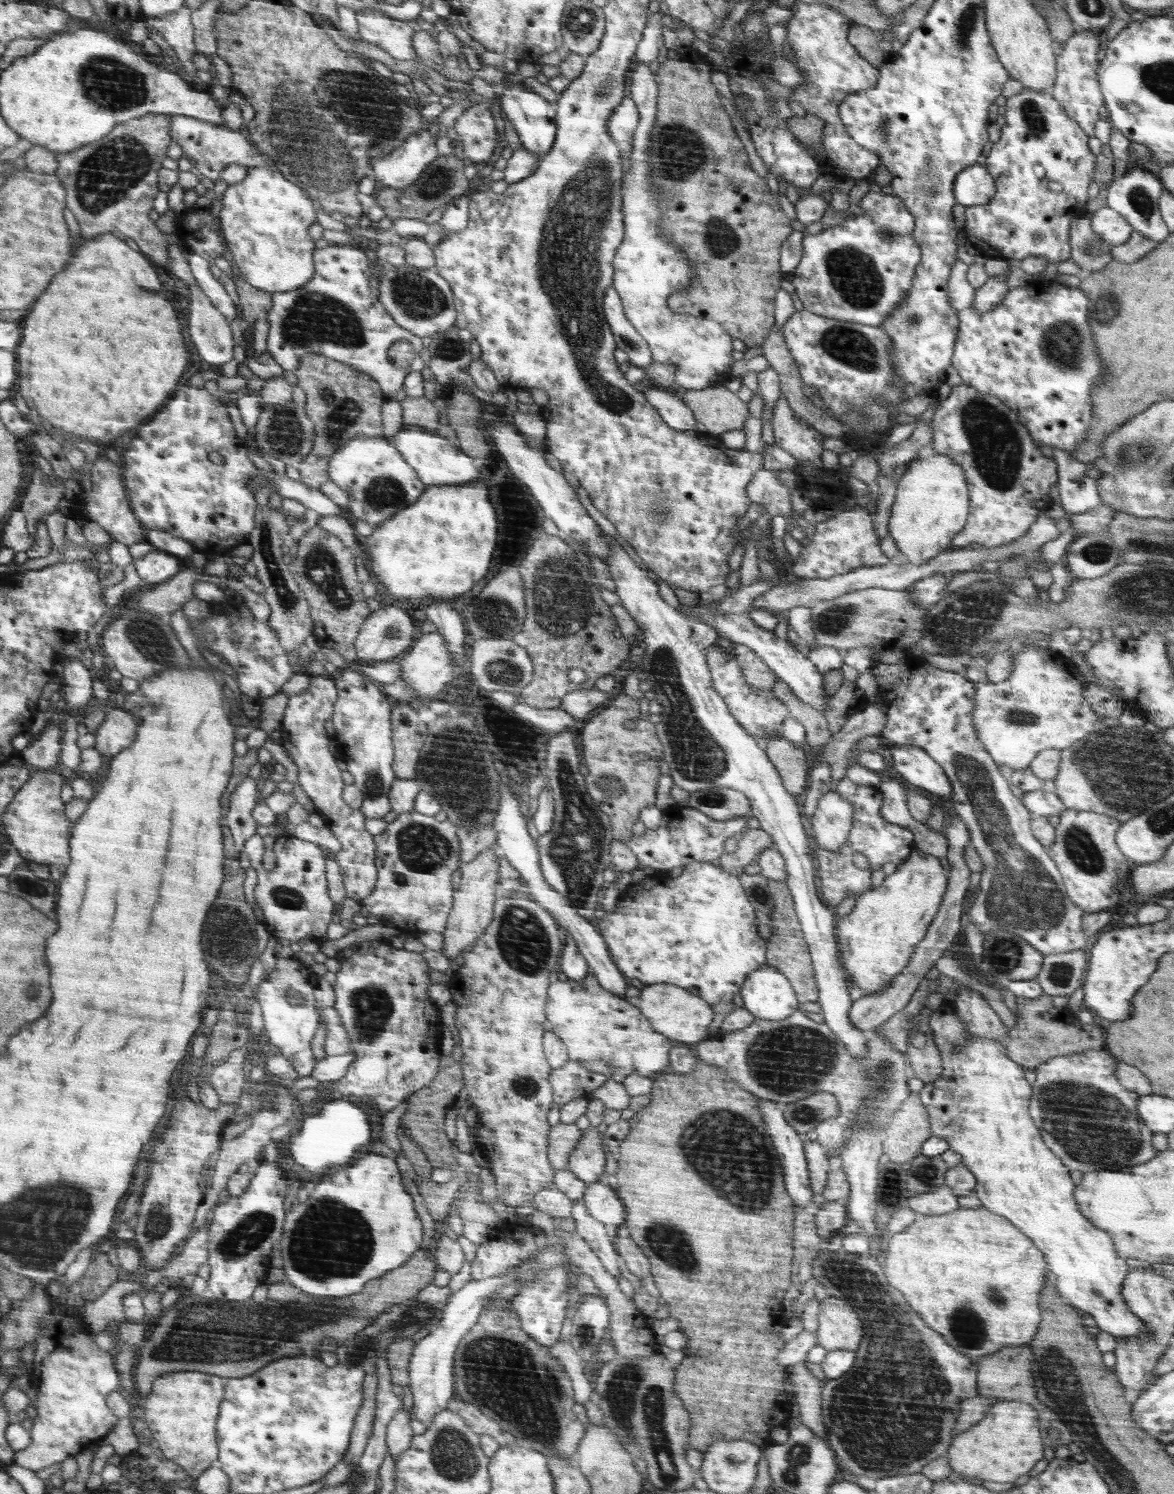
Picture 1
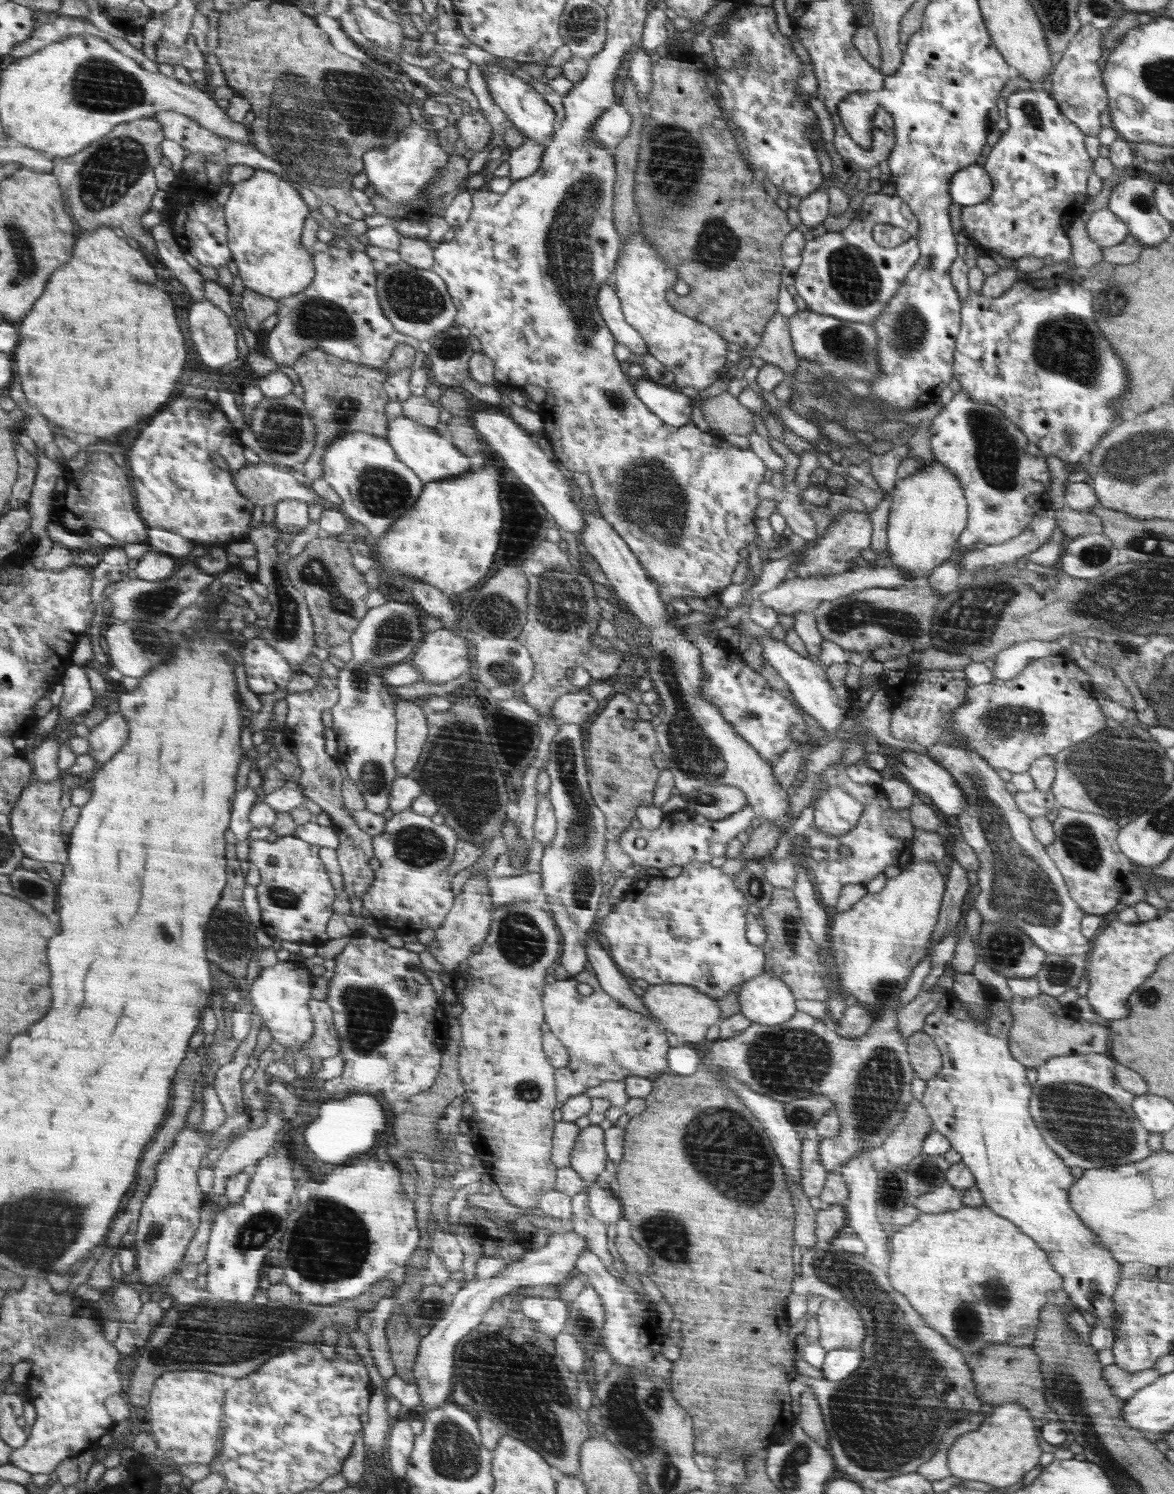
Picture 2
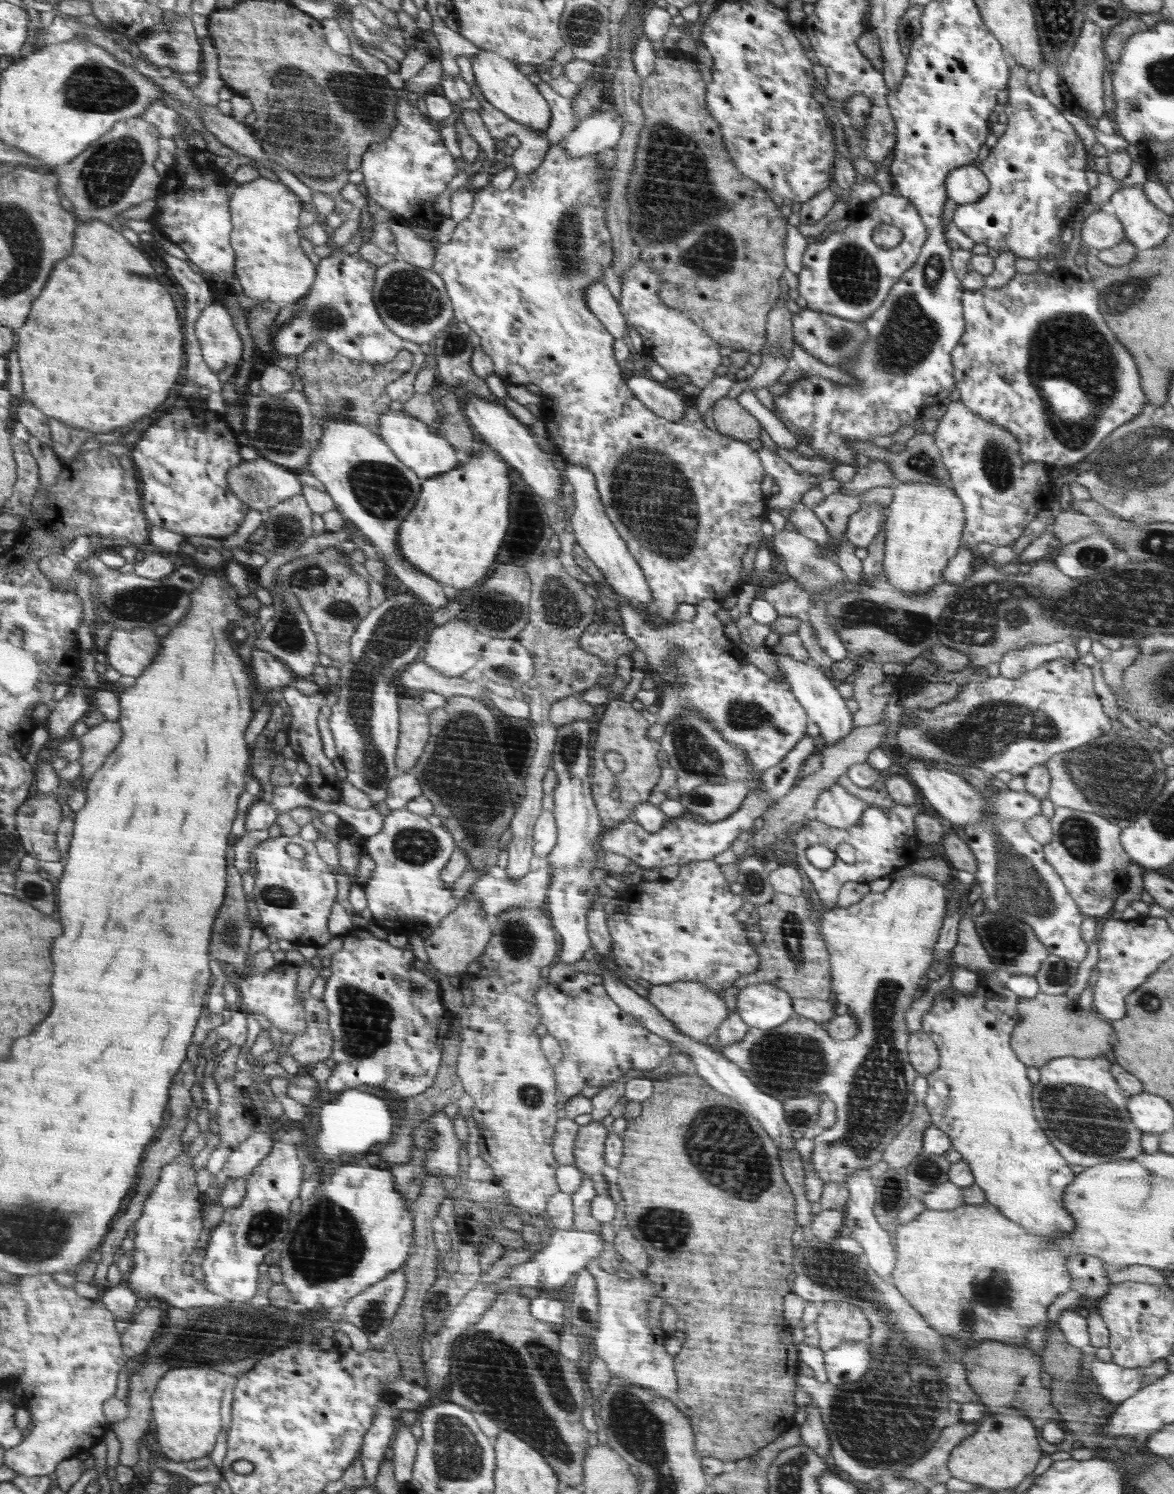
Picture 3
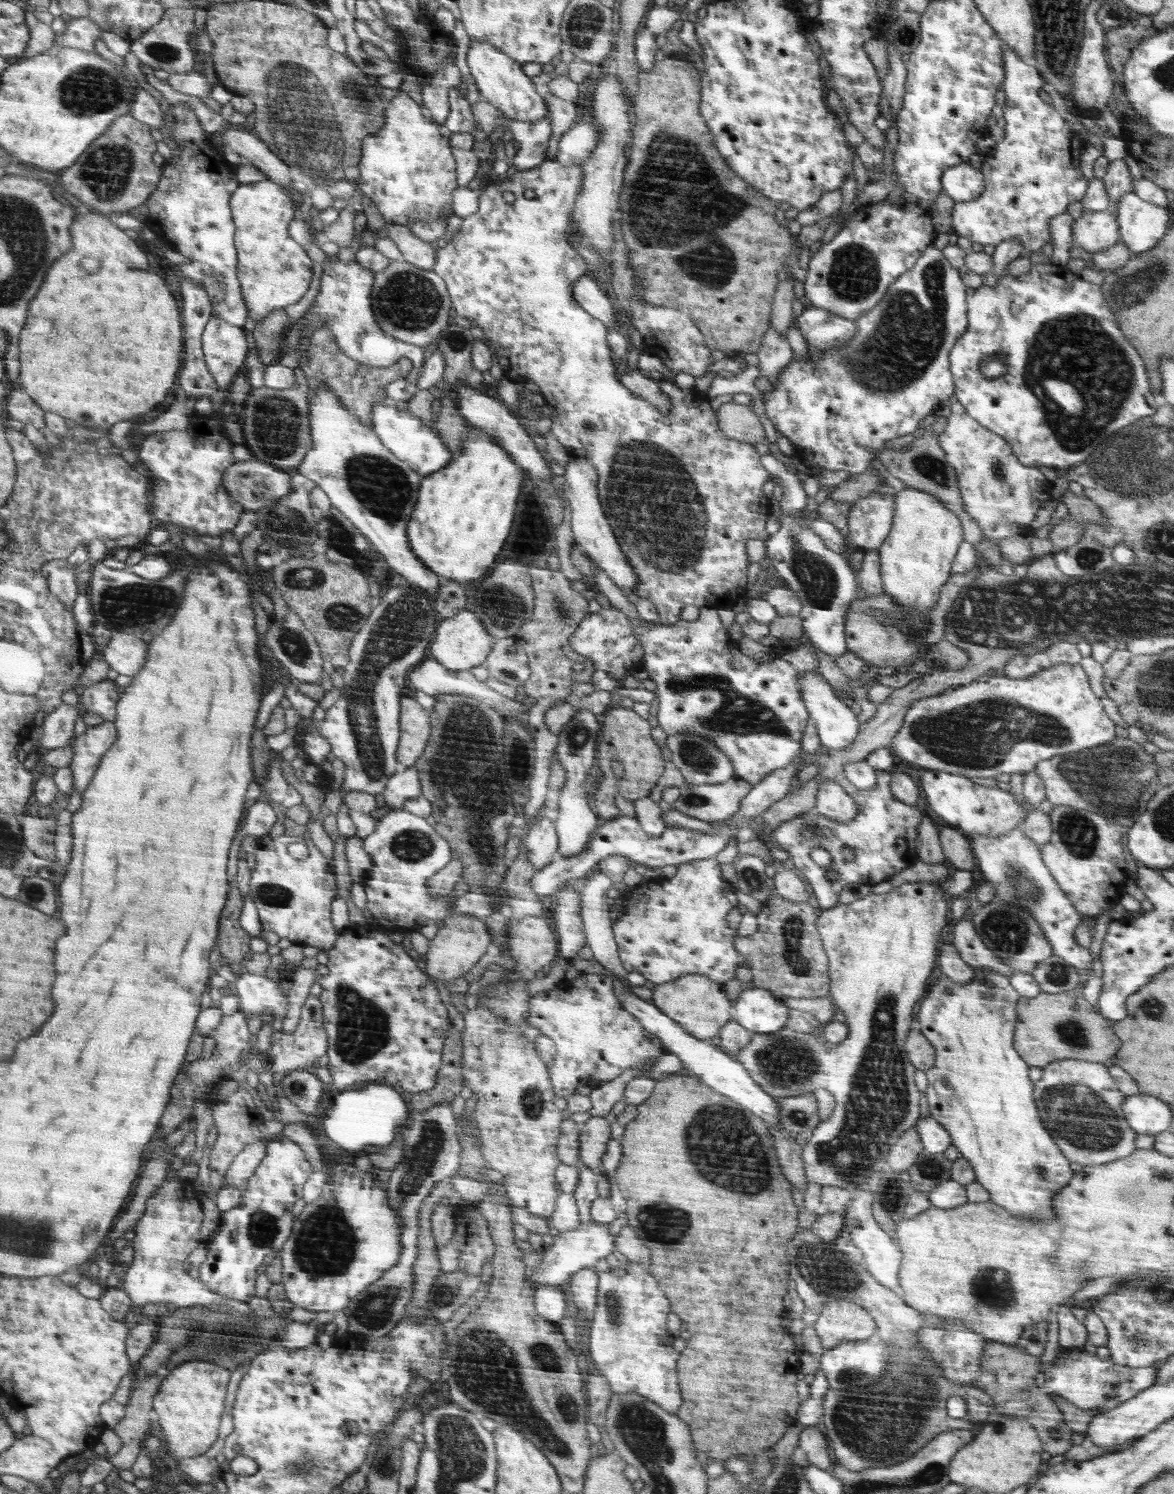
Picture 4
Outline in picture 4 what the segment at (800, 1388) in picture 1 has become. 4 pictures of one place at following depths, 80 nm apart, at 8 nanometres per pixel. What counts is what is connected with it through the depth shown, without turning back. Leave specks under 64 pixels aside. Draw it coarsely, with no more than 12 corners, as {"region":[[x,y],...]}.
{"region":[[821,1425],[806,1427],[799,1449],[809,1464],[829,1471],[835,1465]]}

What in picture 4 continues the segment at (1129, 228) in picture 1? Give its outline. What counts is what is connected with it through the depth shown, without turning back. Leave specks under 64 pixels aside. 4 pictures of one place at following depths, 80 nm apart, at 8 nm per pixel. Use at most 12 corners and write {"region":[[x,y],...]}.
{"region":[[1079,210],[1073,246],[1093,254],[1119,242],[1109,210]]}

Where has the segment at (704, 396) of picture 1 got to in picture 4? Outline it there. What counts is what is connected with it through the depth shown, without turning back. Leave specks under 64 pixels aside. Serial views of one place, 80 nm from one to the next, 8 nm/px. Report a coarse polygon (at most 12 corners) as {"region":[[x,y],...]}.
{"region":[[734,401],[717,411],[719,427],[733,439],[766,443],[756,413]]}

